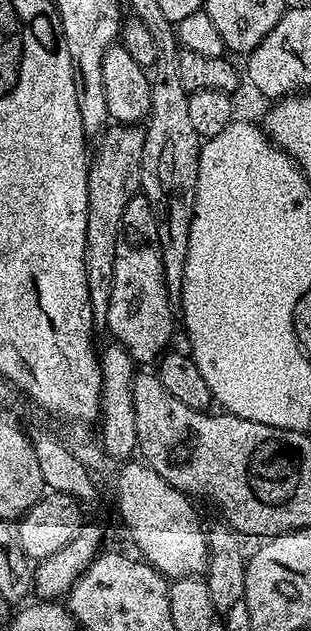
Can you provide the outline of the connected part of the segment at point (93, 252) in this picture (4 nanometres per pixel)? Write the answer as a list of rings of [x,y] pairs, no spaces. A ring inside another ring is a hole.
[[[110,126],[97,141],[98,149],[93,149],[92,159],[88,167],[88,226],[86,227],[86,277],[88,278],[88,298],[92,302],[95,325],[106,323],[108,302],[112,298],[112,273],[116,267],[116,238],[120,234],[120,226],[124,218],[124,209],[128,202],[139,195],[142,190],[140,170],[144,162],[144,138],[146,129],[142,126]]]

